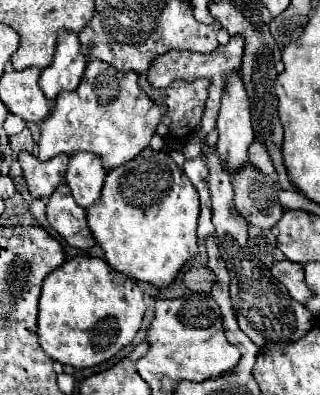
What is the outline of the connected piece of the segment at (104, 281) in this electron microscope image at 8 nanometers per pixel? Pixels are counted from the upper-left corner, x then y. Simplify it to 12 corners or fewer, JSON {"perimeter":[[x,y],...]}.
{"perimeter":[[104,259],[42,283],[38,343],[94,367],[132,343],[144,297]]}

